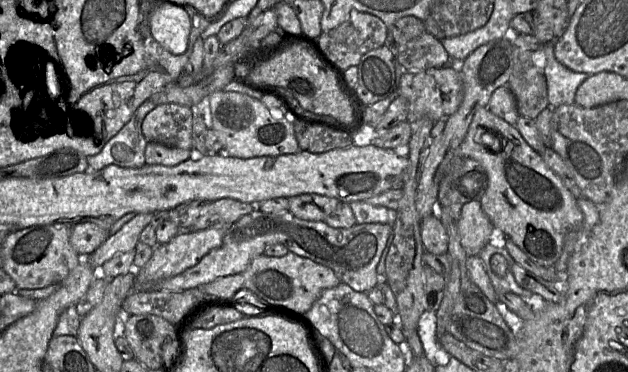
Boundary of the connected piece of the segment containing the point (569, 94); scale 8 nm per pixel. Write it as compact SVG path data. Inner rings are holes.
M554 43L544 45L546 63L544 76L548 91L548 108L575 104L575 94L578 87L590 77L586 73L578 73L561 64L554 55Z

